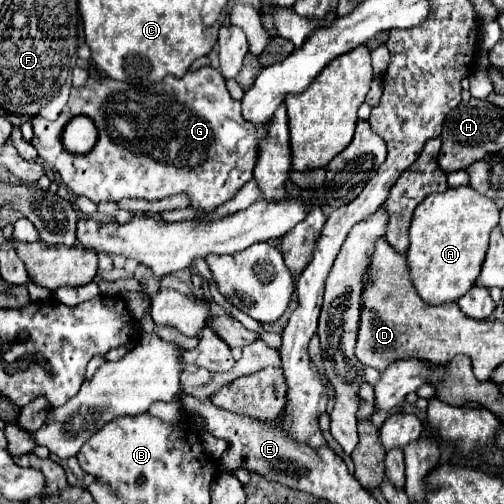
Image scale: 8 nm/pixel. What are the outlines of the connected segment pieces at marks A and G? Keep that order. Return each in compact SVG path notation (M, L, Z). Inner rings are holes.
M468 186L430 194L422 204L418 204L410 226L410 250L406 256L412 282L428 304L458 300L474 286L486 258L488 236L496 224L496 204Z
M210 66L196 72L188 72L184 78L166 76L164 80L150 84L140 92L130 92L130 84L116 82L112 78L88 78L84 86L72 88L70 100L62 114L50 122L42 116L32 116L34 138L32 146L38 150L46 166L52 166L66 188L74 196L86 196L94 202L122 200L122 198L146 198L162 200L178 192L186 192L194 208L214 210L252 178L256 166L256 148L266 136L266 126L256 128L242 118L240 102L232 100L222 74ZM84 114L94 120L98 130L98 142L88 154L72 154L62 146L62 130L72 116Z

